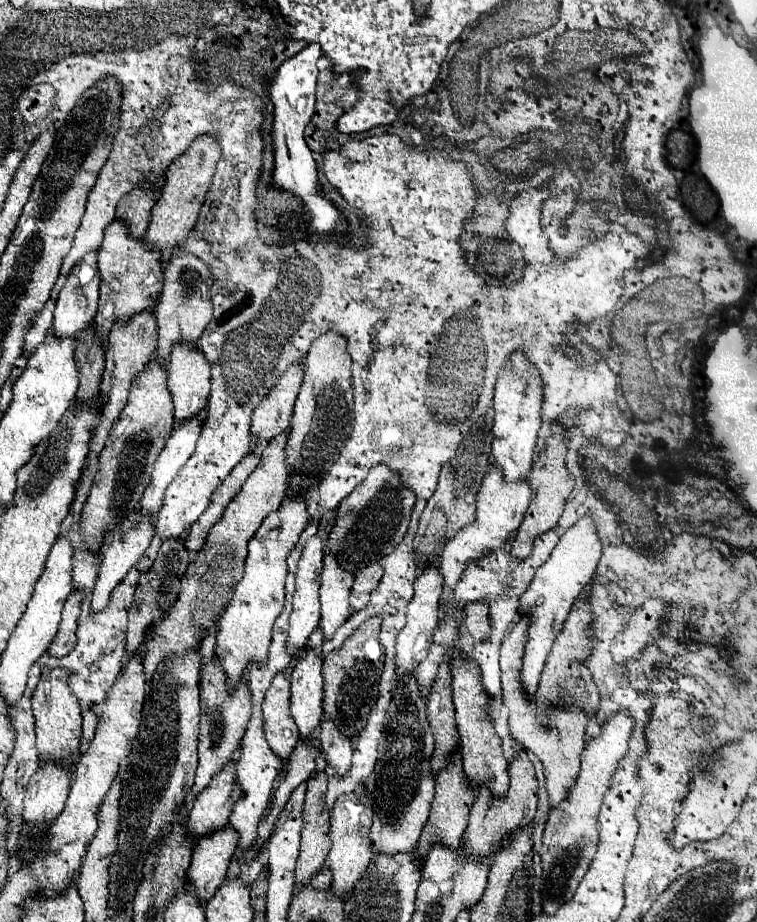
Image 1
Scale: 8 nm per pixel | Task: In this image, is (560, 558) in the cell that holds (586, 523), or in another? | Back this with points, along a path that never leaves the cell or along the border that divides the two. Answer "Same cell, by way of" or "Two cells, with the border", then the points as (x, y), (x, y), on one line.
Same cell, by way of (575, 544)

